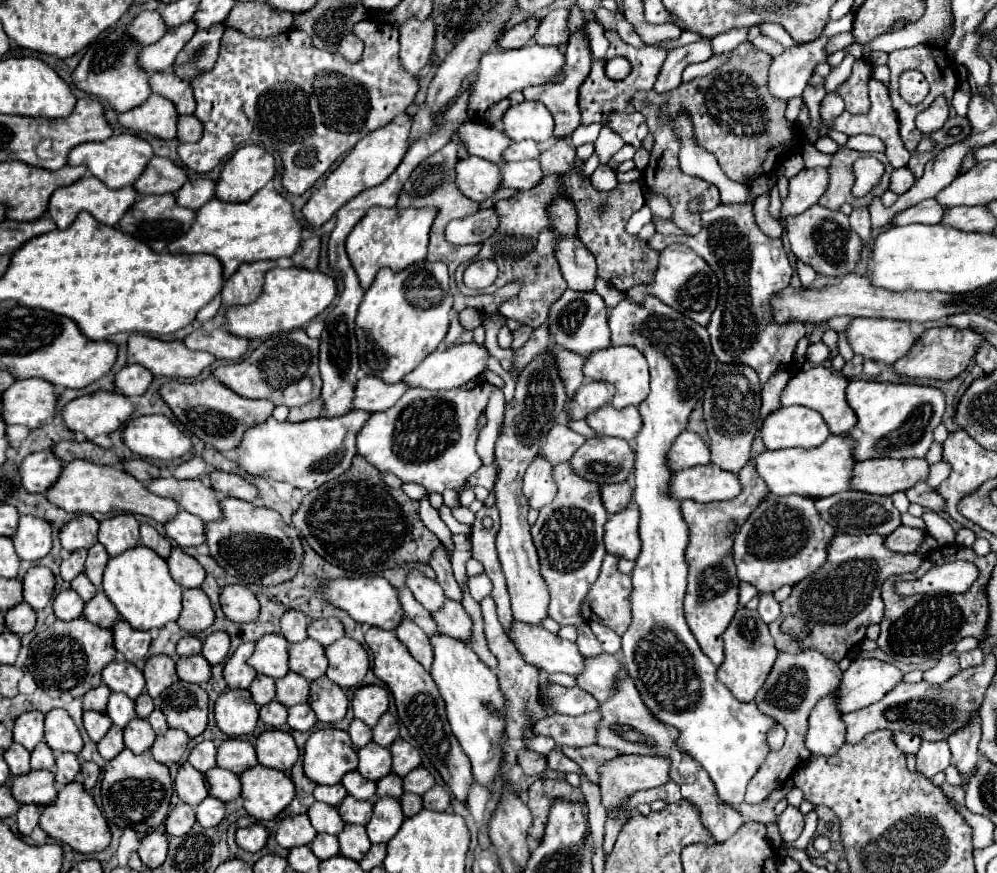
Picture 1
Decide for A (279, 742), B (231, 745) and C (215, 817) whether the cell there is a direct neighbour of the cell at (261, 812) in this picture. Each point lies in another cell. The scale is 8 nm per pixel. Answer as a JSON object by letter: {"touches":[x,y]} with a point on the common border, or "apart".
{"A":{"touches":[272,767]},"B":{"touches":[248,768]},"C":"apart"}

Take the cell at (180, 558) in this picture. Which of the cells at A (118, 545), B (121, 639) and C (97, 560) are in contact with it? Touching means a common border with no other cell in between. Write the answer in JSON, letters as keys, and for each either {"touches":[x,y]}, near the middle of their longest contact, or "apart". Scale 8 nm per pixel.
{"A":"apart","B":"apart","C":"apart"}

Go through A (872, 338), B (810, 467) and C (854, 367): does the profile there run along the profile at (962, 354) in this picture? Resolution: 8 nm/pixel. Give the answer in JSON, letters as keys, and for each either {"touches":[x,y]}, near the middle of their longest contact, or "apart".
{"A":{"touches":[910,349]},"B":"apart","C":"apart"}

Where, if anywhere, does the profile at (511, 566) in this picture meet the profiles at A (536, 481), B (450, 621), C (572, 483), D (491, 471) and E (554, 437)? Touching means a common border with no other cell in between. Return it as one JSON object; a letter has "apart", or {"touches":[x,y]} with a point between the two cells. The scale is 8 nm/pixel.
{"A":{"touches":[522,481]},"B":"apart","C":{"touches":[540,570]},"D":{"touches":[497,475]},"E":{"touches":[547,433]}}

